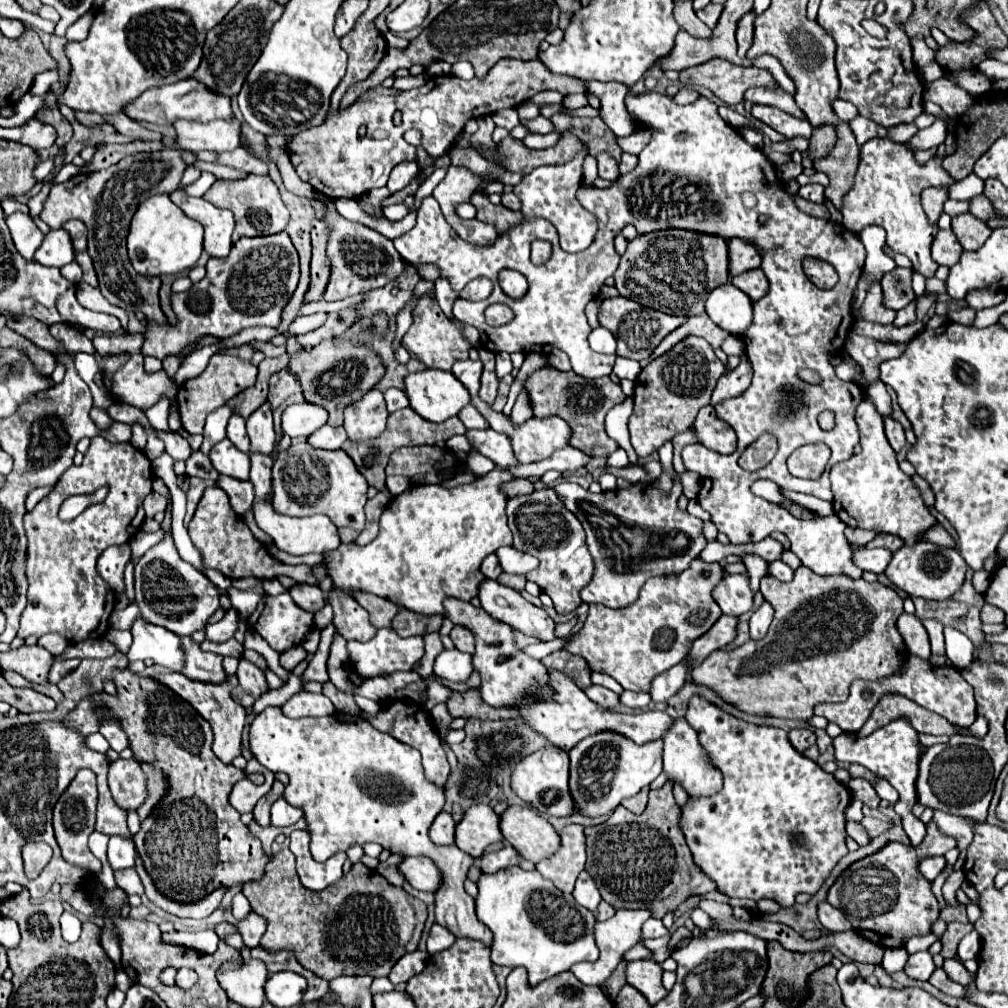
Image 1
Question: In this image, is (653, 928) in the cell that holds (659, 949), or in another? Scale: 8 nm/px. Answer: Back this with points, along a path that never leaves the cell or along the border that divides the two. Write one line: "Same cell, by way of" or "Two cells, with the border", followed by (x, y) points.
Two cells, with the border (644, 943), (648, 939), (659, 939), (665, 937), (665, 934), (668, 934), (669, 932)

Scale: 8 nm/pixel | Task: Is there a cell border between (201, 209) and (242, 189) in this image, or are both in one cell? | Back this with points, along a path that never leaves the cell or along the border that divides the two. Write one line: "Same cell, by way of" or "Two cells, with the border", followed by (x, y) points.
Two cells, with the border (203, 197), (213, 206), (233, 212), (235, 219), (233, 235)

